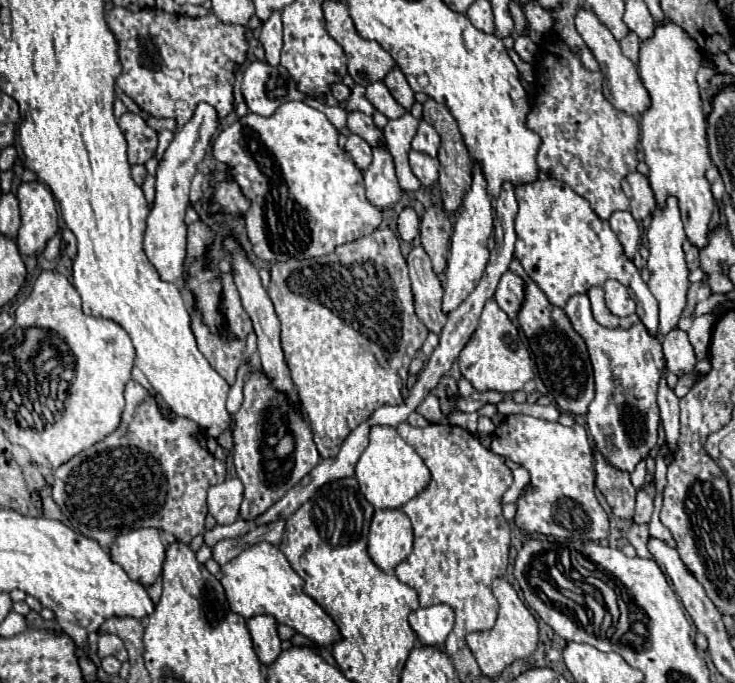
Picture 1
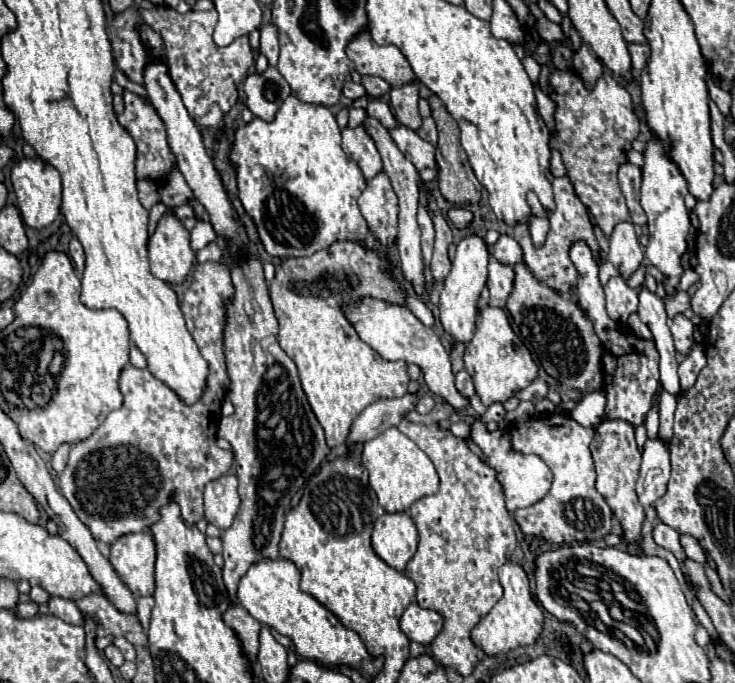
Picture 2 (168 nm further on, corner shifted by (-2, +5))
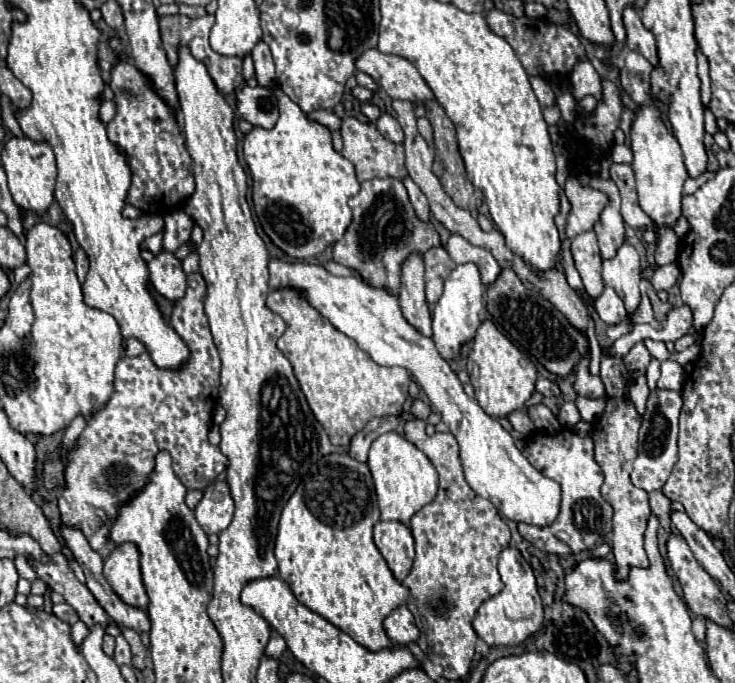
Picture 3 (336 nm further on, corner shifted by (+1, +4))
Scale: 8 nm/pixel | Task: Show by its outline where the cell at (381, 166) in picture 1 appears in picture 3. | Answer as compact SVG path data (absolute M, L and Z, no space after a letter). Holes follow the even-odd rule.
M392 177L364 181L360 193L354 195L348 201L348 205L352 209L354 219L352 219L352 225L348 227L346 235L340 241L334 243L334 261L342 263L342 265L348 265L348 267L354 267L368 285L382 287L382 289L388 289L390 293L398 295L398 289L400 289L400 265L402 265L402 261L412 251L418 251L422 255L430 247L440 245L440 237L438 237L434 225L432 223L422 223L414 215L414 209L412 209L410 201L408 201L408 195L406 195L406 187L402 185L402 181L392 179Z

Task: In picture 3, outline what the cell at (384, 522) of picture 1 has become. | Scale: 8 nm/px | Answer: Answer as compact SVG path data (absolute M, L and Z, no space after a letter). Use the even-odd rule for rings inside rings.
M378 521L374 525L374 543L394 577L402 581L414 561L414 537L410 527L400 521Z

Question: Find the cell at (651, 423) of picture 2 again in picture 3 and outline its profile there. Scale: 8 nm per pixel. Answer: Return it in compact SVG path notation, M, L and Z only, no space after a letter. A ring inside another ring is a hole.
M651 359L648 369L646 369L646 379L648 379L648 389L654 391L656 389L656 381L660 377L660 363L656 359Z

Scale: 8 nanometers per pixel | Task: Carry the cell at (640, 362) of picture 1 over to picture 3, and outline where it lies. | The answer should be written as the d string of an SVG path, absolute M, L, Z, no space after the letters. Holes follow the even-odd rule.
M586 231L586 233L576 235L576 239L572 239L570 251L572 251L576 269L582 277L582 283L584 283L588 297L598 299L600 291L604 289L604 281L602 281L602 275L600 275L602 257L600 257L600 251L598 251L594 231Z

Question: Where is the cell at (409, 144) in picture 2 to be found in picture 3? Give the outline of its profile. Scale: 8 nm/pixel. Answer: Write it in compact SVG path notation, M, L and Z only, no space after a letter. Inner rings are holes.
M384 113L378 121L376 121L376 127L378 131L384 135L384 139L392 141L392 143L404 143L404 131L400 127L400 123L390 115L390 113Z

